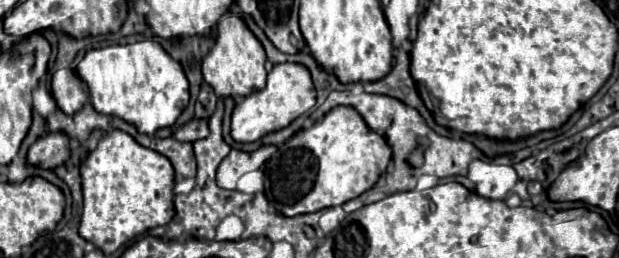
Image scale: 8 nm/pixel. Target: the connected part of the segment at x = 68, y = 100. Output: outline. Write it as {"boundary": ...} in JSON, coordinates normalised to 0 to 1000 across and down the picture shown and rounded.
{"boundary":[[[100,264],[100,271],[87,279],[84,372],[94,403],[94,419],[107,442],[120,442],[123,426],[129,426],[129,411],[136,411],[145,388],[139,318],[129,310],[123,271],[116,271],[116,264]]]}

